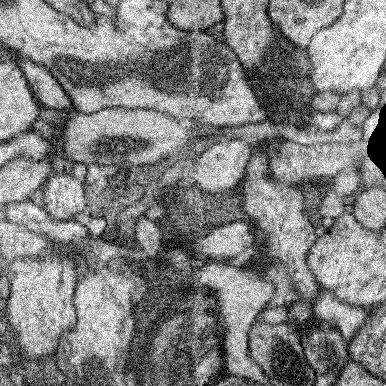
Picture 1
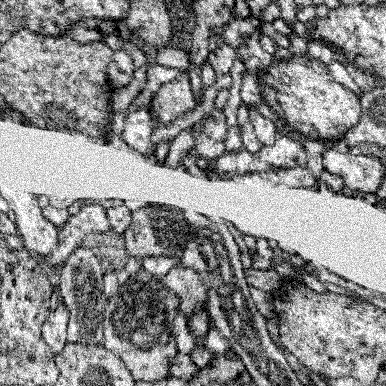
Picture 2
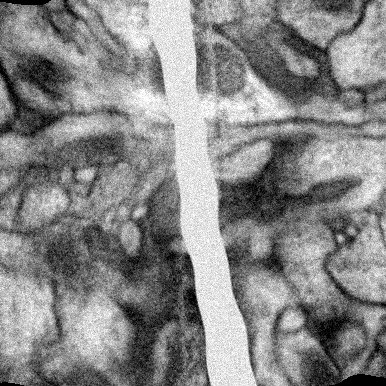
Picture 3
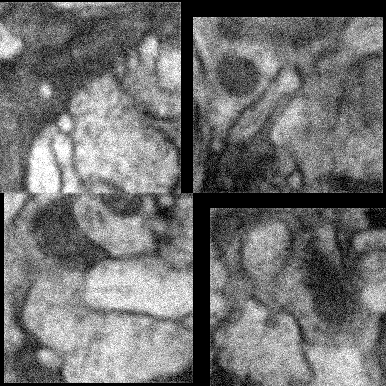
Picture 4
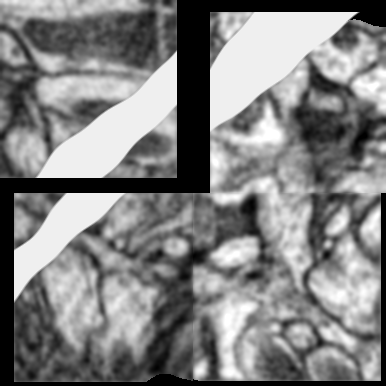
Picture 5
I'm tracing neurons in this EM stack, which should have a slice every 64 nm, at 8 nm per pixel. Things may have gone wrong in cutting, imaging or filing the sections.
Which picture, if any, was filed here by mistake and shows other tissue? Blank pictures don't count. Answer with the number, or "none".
2

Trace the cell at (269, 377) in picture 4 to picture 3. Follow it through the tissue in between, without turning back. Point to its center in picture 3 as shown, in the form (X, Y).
(17, 308)

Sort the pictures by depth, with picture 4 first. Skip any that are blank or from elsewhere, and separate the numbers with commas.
4, 3, 1, 5

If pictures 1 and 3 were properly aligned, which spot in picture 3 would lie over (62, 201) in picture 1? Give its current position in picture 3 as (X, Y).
(41, 201)

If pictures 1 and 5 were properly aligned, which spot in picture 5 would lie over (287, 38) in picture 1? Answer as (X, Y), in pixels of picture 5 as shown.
(324, 79)

